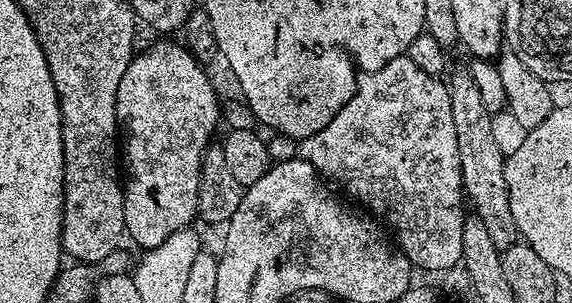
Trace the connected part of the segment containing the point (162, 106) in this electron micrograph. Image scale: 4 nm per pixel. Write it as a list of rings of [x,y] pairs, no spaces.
[[[160,38],[157,44],[150,45],[140,54],[133,55],[118,85],[116,126],[122,141],[124,230],[127,239],[132,239],[140,250],[147,250],[162,246],[170,234],[178,234],[178,230],[189,227],[193,223],[191,220],[197,219],[200,168],[220,120],[220,100],[211,78],[204,73],[207,72],[205,65],[199,64],[183,43]]]

